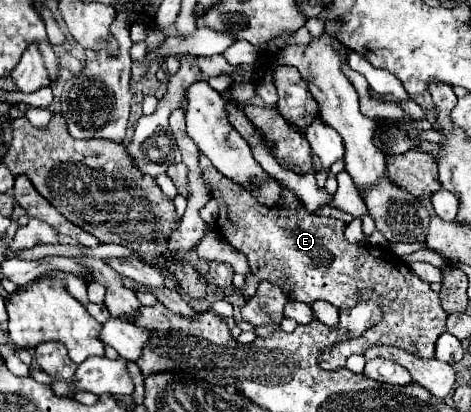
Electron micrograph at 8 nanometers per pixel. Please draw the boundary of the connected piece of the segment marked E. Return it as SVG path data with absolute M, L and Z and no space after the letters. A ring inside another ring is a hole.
M205 155L199 157L199 167L209 195L219 203L219 235L249 259L251 271L245 277L245 285L237 289L241 297L251 299L261 281L269 281L279 285L287 299L307 305L313 305L315 301L351 305L353 293L359 289L373 289L383 299L383 321L367 329L361 339L335 343L321 357L323 369L339 369L345 365L349 355L365 353L373 345L393 345L407 353L415 353L421 359L435 357L435 341L447 331L447 313L439 305L439 295L429 287L429 283L421 281L413 271L409 271L401 257L395 255L393 259L393 253L387 247L379 249L373 245L351 245L343 235L347 227L345 221L309 213L299 197L285 185L281 185L279 203L275 207L267 207L257 201L251 189L225 179Z

